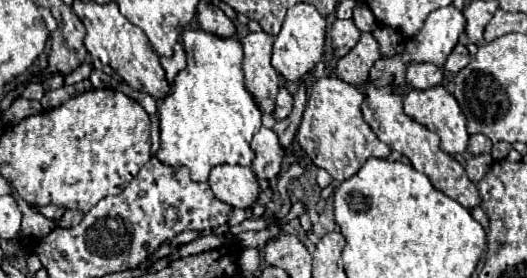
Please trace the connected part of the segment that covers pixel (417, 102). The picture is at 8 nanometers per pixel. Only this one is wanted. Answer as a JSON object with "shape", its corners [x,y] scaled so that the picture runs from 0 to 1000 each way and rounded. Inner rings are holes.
{"shape":[[[827,306],[827,313],[816,313],[816,320],[805,320],[805,327],[793,327],[793,320],[782,320],[770,356],[767,356],[767,399],[770,414],[778,414],[786,435],[793,435],[797,450],[812,457],[816,471],[831,478],[835,493],[835,529],[839,543],[846,543],[850,558],[873,558],[884,543],[884,522],[888,522],[888,471],[884,471],[884,421],[877,414],[873,385],[869,385],[869,363],[839,313],[839,306]]]}

